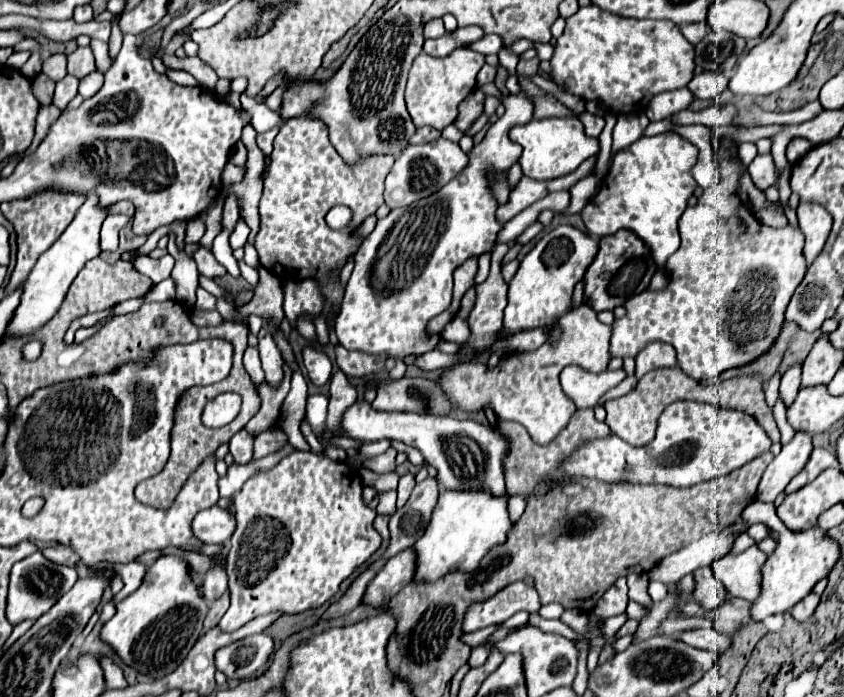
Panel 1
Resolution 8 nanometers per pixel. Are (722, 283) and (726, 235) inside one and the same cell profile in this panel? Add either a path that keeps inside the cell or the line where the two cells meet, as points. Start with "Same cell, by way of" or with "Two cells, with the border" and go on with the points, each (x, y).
Same cell, by way of (724, 260)

